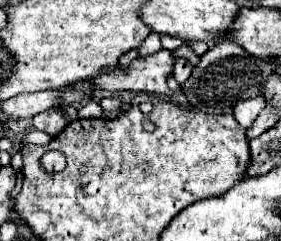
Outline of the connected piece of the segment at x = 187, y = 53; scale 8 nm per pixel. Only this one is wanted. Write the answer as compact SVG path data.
M182 45L177 49L173 50L172 52L175 57L183 57L184 59L187 59L193 65L193 67L196 67L199 63L200 58L189 46Z

